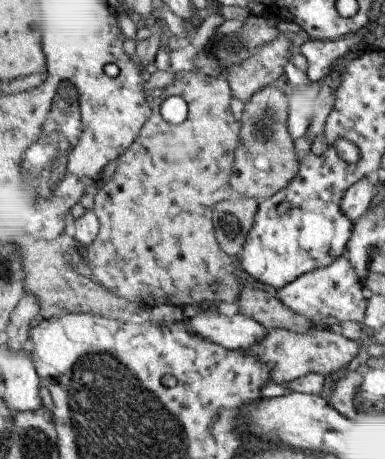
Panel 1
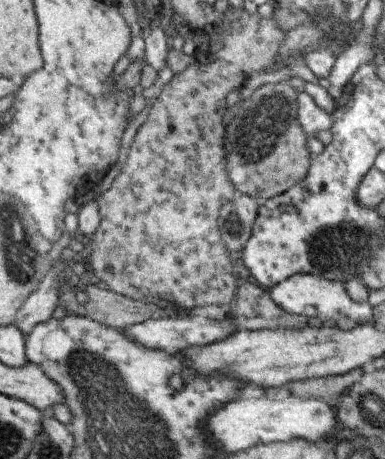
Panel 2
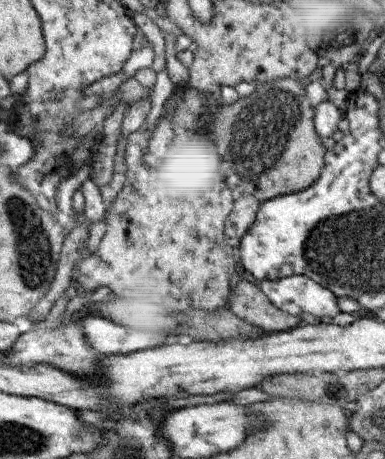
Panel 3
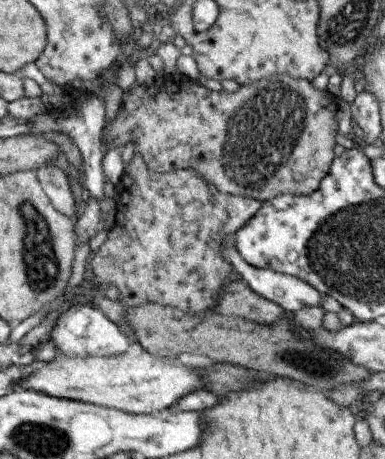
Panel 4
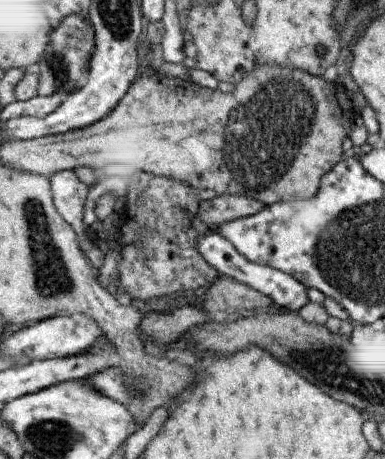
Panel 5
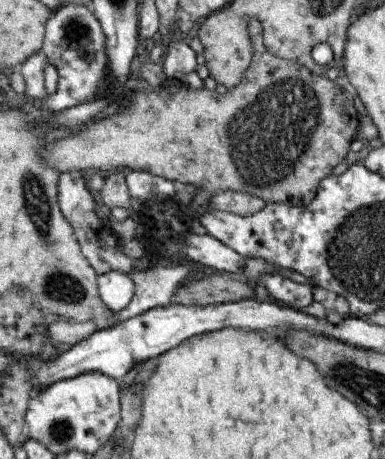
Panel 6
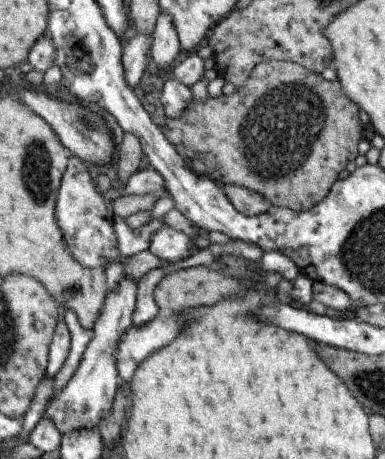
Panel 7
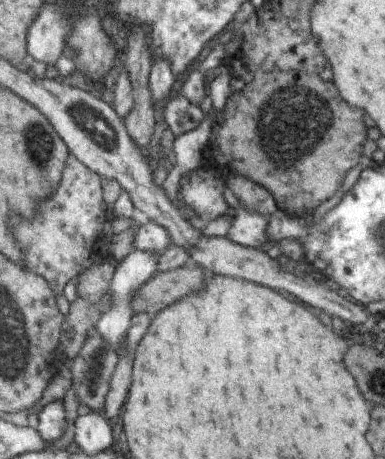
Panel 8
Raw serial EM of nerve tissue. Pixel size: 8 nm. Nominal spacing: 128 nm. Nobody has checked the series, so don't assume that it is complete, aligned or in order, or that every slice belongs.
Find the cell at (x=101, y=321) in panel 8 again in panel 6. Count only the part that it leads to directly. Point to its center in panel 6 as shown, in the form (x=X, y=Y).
(x=81, y=412)

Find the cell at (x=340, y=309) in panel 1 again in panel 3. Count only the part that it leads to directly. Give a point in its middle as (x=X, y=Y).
(x=295, y=295)

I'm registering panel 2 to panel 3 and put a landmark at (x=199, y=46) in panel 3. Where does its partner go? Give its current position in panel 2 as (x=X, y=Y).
(x=199, y=46)

